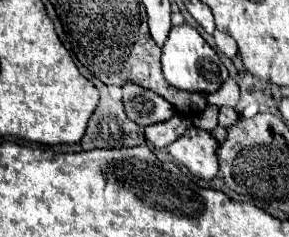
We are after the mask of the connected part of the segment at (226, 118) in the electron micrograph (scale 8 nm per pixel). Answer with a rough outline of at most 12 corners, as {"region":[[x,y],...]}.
{"region":[[219,109],[219,125],[231,127],[237,123],[235,109]]}

